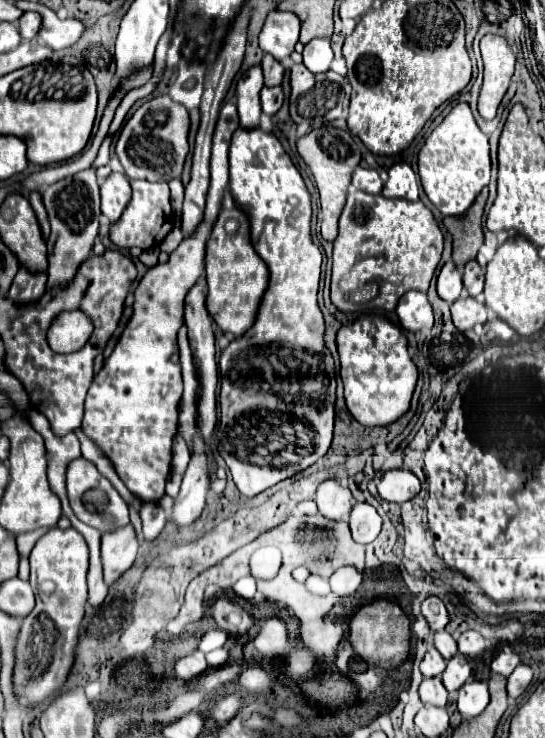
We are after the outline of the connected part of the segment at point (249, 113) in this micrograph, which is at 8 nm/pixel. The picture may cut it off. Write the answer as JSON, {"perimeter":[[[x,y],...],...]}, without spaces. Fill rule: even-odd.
{"perimeter":[[[260,66],[250,68],[246,74],[240,76],[236,88],[236,108],[240,118],[240,128],[252,130],[258,126],[260,116],[260,90],[264,86],[264,78]]]}

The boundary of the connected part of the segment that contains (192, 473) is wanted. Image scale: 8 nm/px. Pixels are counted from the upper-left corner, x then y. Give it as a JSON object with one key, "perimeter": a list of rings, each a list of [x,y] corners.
{"perimeter":[[[198,444],[196,454],[192,456],[186,468],[182,488],[180,494],[176,496],[170,520],[176,526],[190,526],[202,514],[208,490],[210,490],[208,472],[204,472],[204,454],[202,454],[202,446]]]}

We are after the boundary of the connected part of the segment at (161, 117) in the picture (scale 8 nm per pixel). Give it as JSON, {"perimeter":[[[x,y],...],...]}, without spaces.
{"perimeter":[[[168,94],[156,96],[144,102],[132,118],[124,124],[120,138],[116,142],[116,154],[124,166],[128,178],[140,178],[150,182],[180,178],[184,168],[184,158],[188,154],[188,110],[174,102]]]}

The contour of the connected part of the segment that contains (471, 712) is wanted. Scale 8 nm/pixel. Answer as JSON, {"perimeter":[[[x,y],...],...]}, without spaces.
{"perimeter":[[[472,679],[458,690],[458,710],[464,720],[478,716],[488,706],[488,686],[485,681]]]}

